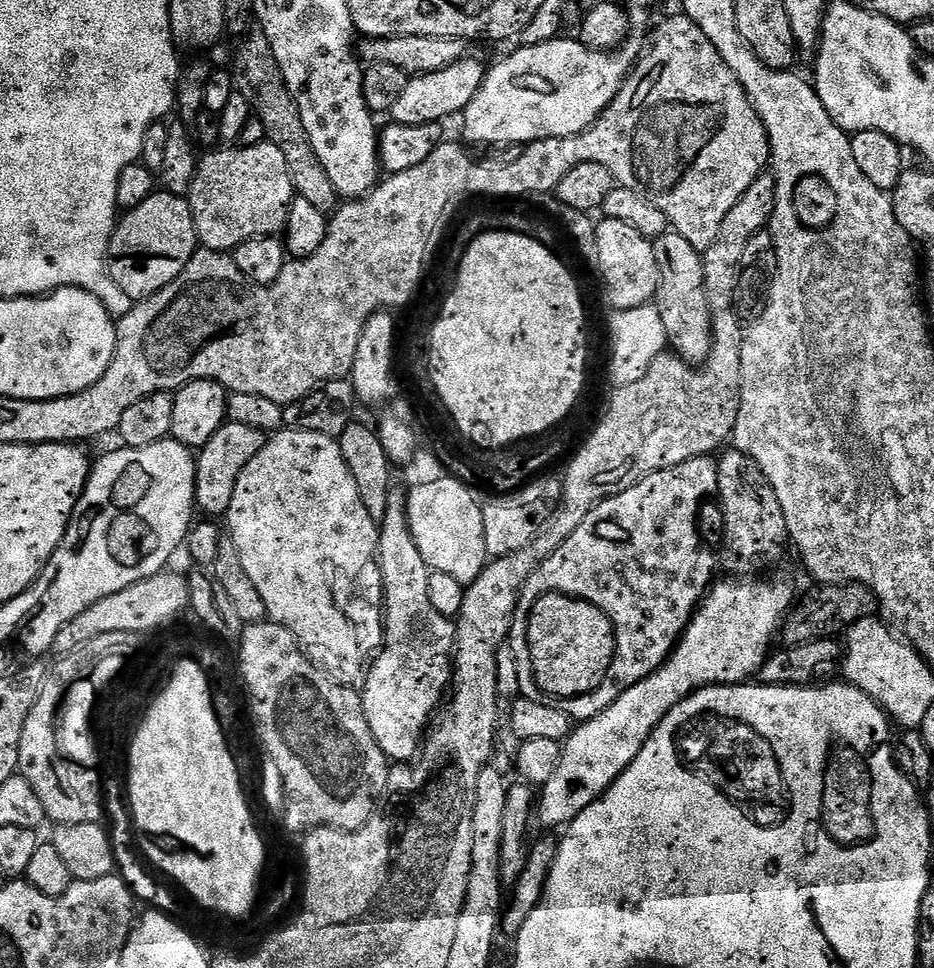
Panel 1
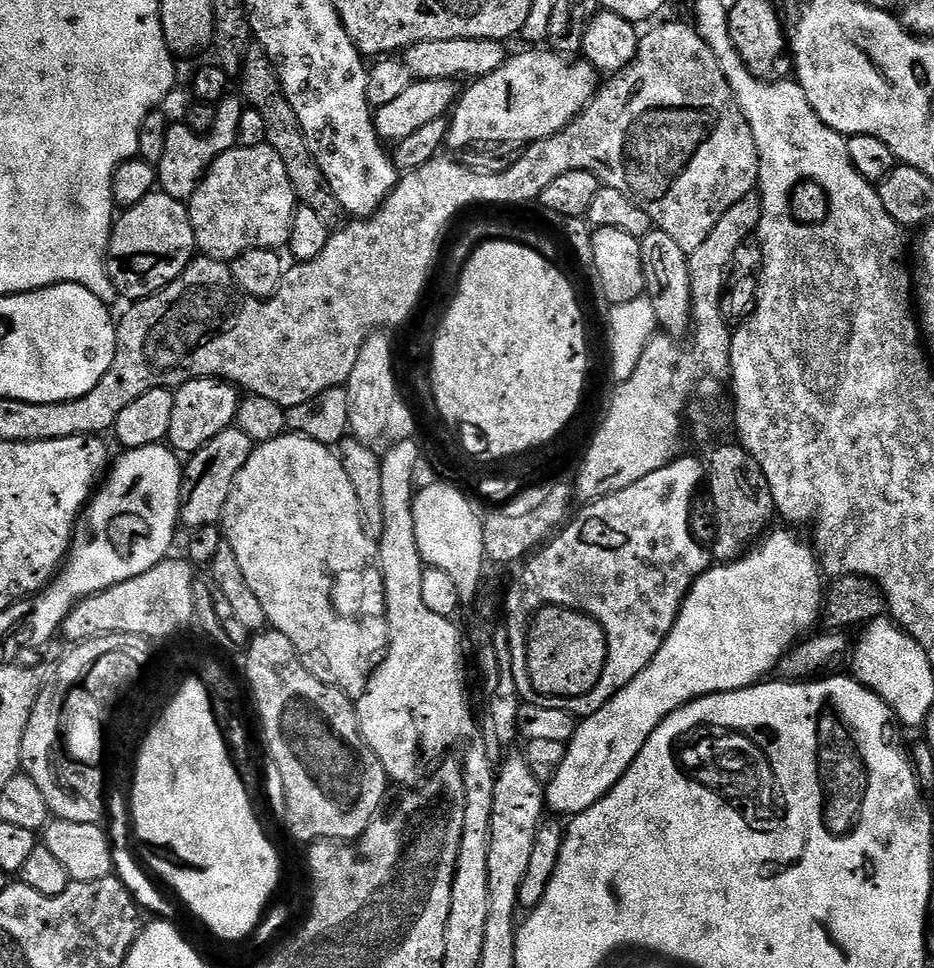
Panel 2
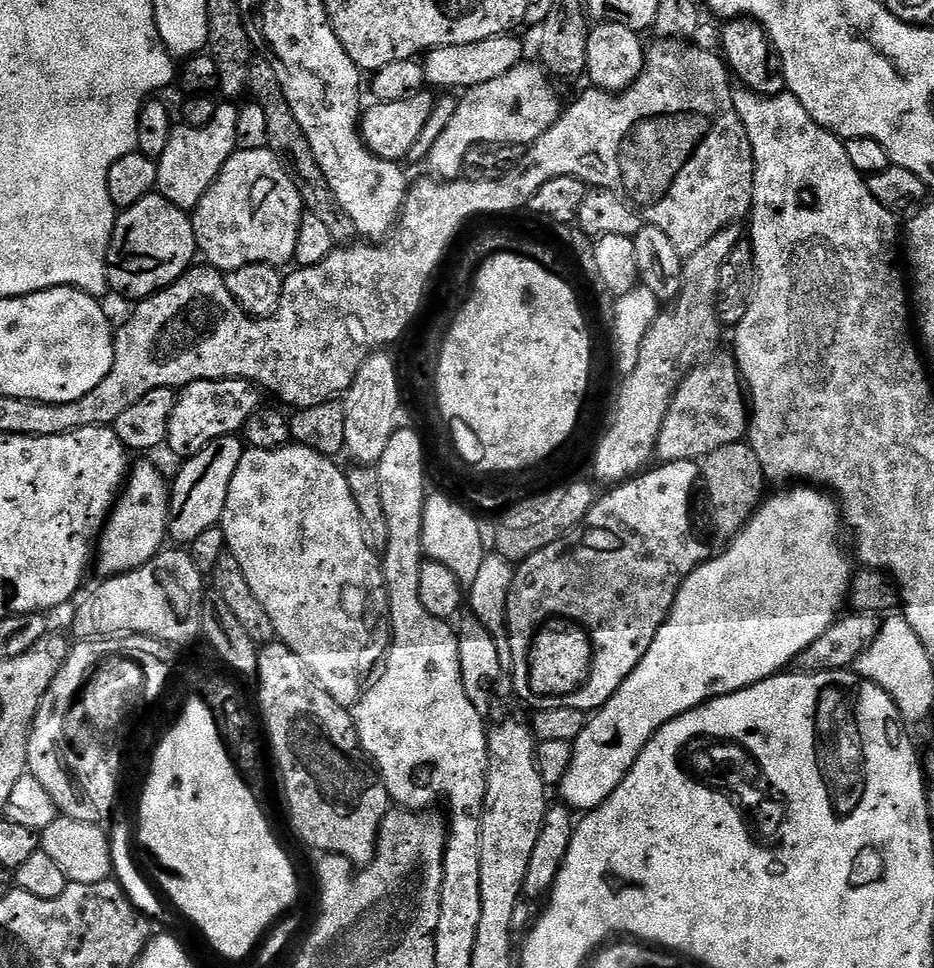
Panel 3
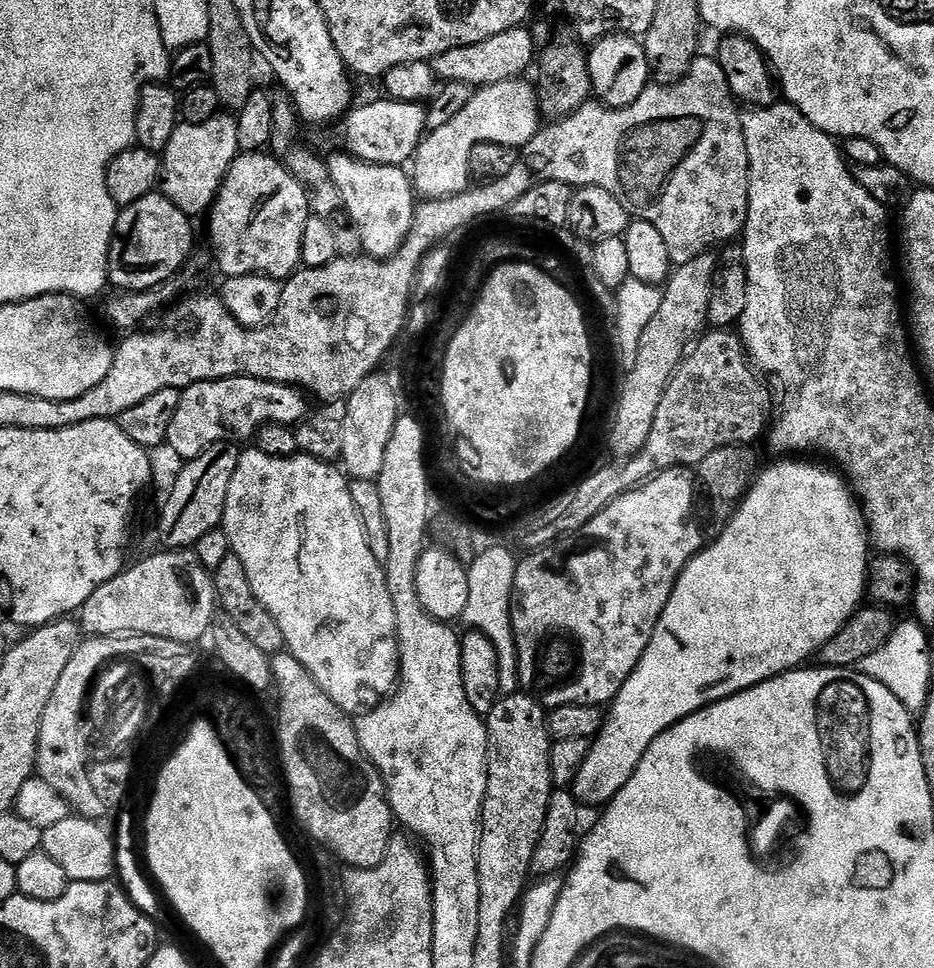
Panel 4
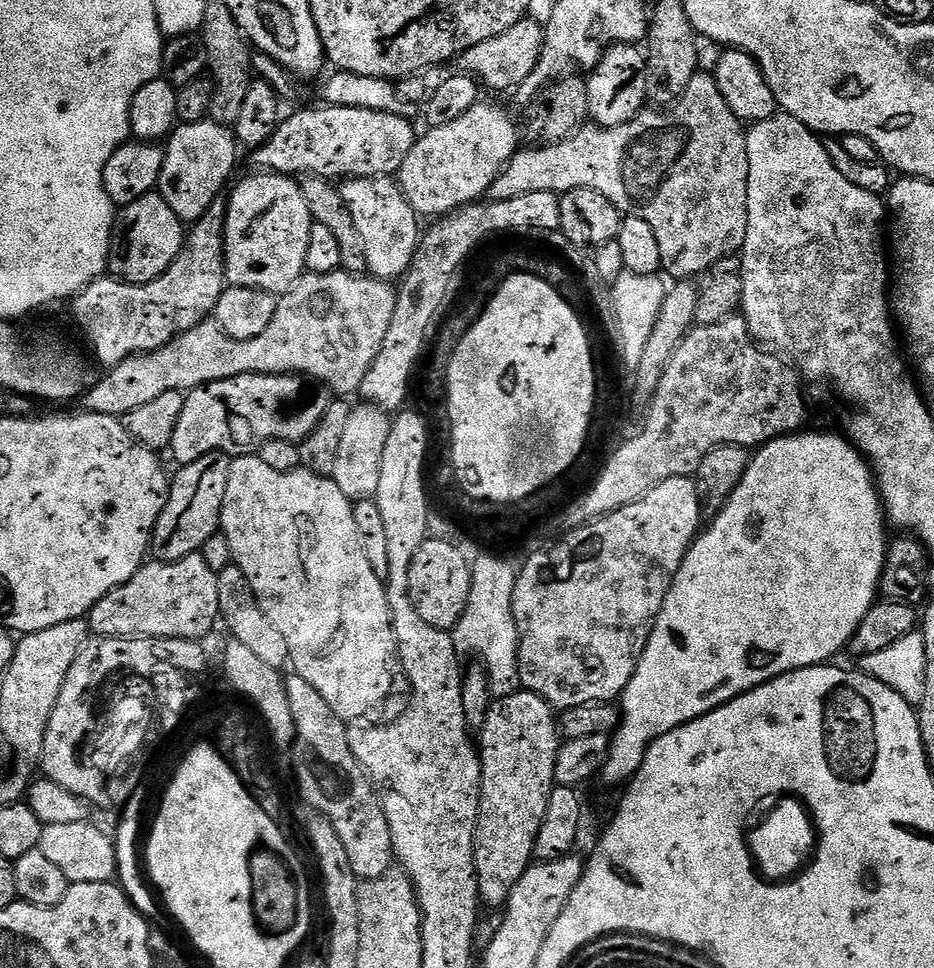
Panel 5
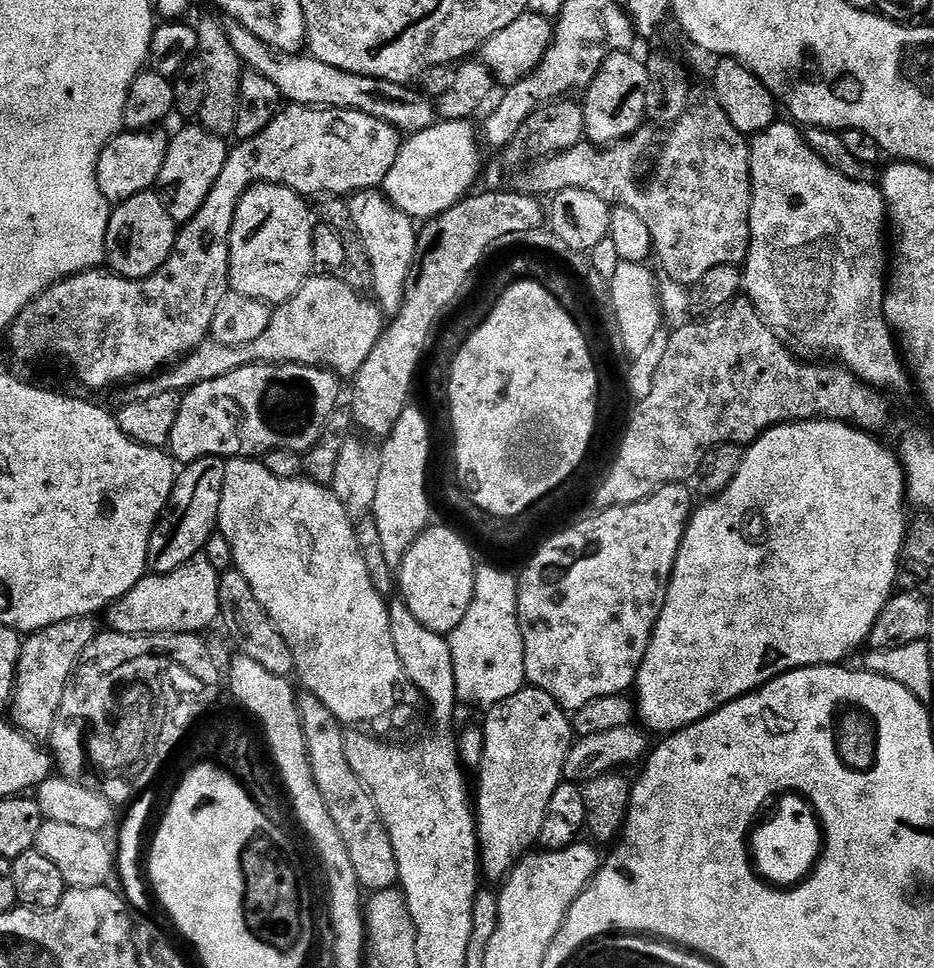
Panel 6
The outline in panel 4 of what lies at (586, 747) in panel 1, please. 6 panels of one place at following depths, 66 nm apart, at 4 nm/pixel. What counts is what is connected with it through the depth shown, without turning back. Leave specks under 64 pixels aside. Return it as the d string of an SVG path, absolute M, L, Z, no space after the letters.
M780 458L777 464L772 464L768 469L761 471L752 481L752 487L748 489L744 499L740 501L740 507L732 513L731 520L723 525L720 537L700 549L700 553L689 562L686 570L678 578L674 586L674 594L670 594L670 602L666 602L666 610L662 610L662 618L658 618L658 626L654 630L654 638L650 638L650 646L646 646L646 654L638 662L634 674L622 686L622 690L616 695L606 712L604 725L600 732L591 741L588 753L574 781L576 799L581 805L600 804L607 806L612 799L630 782L634 770L638 770L638 762L650 750L654 738L658 738L670 726L674 726L682 718L702 710L708 704L719 700L725 700L727 696L738 694L747 688L753 688L756 684L766 682L775 676L781 676L784 672L791 672L817 655L821 648L826 646L832 638L846 626L848 619L858 611L865 603L866 589L868 586L868 565L870 555L870 537L868 534L868 519L864 517L864 510L860 507L860 501L856 493L852 491L847 479L839 471L827 468L829 465L811 464L808 458Z

